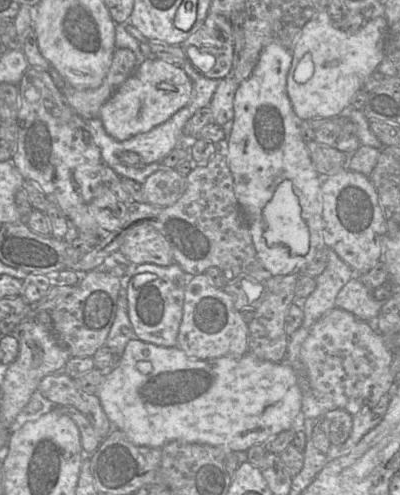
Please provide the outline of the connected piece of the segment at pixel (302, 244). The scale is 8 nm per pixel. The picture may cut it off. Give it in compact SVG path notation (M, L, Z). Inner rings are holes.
M282 181L263 209L266 242L286 246L291 255L305 255L309 251L310 234L301 212L292 182Z

